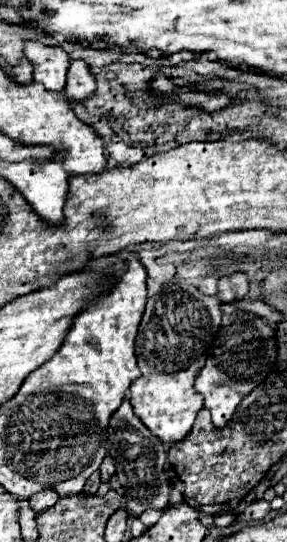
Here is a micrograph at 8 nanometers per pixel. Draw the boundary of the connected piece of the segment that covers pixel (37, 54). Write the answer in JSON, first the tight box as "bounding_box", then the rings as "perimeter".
{"bounding_box":[26,42,70,90],"perimeter":[[[26,42],[26,58],[34,66],[34,80],[44,84],[46,90],[64,90],[70,56],[62,48],[50,48],[40,42]]]}

